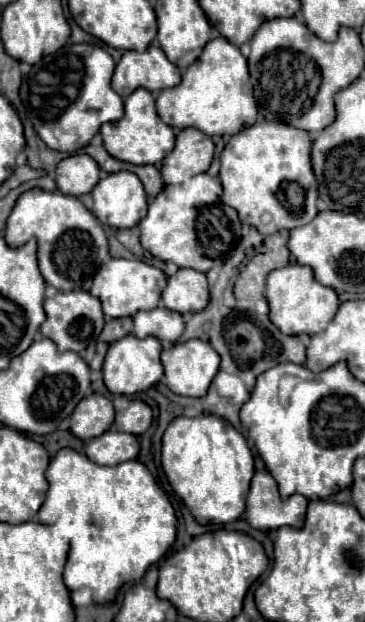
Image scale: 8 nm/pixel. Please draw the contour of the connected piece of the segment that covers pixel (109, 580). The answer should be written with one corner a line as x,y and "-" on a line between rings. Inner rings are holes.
67,447
67,449
61,449
61,451
55,455
55,459
49,463
49,469
47,469
45,477
47,477
47,481
49,481
49,491
47,491
45,503
41,505
41,509
39,509
39,513
37,513
37,521
43,523
43,525
55,525
55,527
69,539
69,549
71,544
71,551
69,551
69,559
67,559
65,573
63,573
63,581
65,581
65,585
67,585
69,591
75,591
75,589
81,589
81,587
89,587
89,589
93,591
95,603
109,603
109,601
113,601
113,597
115,597
115,593
117,593
117,589
119,589
121,585
125,585
127,581
139,581
139,579
145,575
145,571
149,569
149,565
157,563
157,561
167,553
167,549
173,545
173,541
175,541
175,531
177,531
175,511
173,511
173,507
171,507
167,495
159,489
159,485
155,483
155,479
151,477
151,473
147,471
147,467
145,467
143,463
139,463
139,461
125,461
125,463
119,463
119,465
115,465
115,467
105,467
105,465
97,465
97,463
89,461
83,453
77,453
77,451
73,451
73,449

